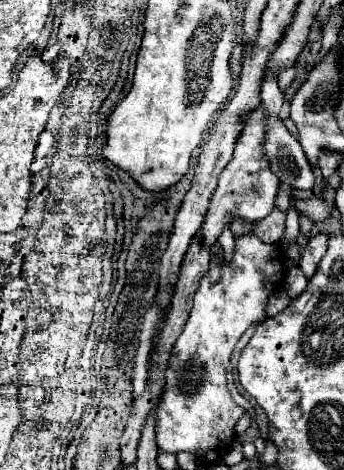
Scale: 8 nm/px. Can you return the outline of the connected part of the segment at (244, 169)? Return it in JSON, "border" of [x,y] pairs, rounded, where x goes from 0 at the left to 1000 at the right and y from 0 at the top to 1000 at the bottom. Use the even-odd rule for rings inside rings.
{"border":[[[747,232],[724,245],[718,266],[712,266],[701,291],[689,296],[677,343],[666,343],[666,351],[637,372],[637,394],[608,432],[590,491],[584,491],[584,500],[596,504],[596,521],[619,521],[631,513],[642,487],[654,483],[654,474],[672,470],[677,462],[706,462],[718,470],[753,470],[788,453],[788,445],[799,436],[799,419],[805,419],[811,381],[782,360],[782,343],[765,321],[765,287],[770,287],[765,236]]]}

